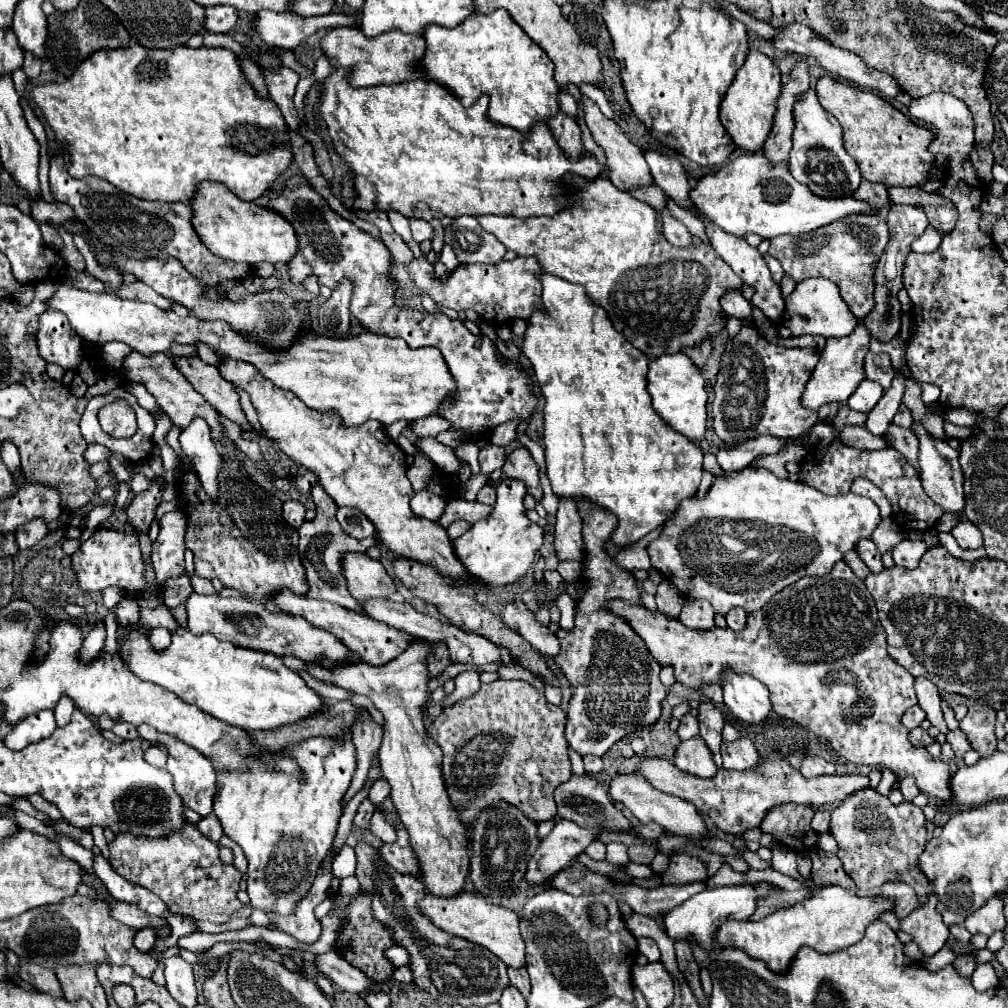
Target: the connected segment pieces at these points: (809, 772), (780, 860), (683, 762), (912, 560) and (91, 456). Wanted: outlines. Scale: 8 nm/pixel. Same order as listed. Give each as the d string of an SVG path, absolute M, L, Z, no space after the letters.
M808 756L808 758L802 762L800 772L802 772L806 778L814 778L814 776L824 776L824 774L836 774L836 766L834 766L832 762L826 762L826 760L820 758L820 756Z
M776 842L772 846L772 854L774 854L772 856L774 870L778 870L778 872L782 872L782 874L786 874L786 876L790 876L790 878L794 878L798 882L804 882L804 878L796 870L796 854L788 846Z
M700 738L680 742L680 746L676 748L674 764L682 772L690 772L698 778L712 778L718 772L718 768L712 762L712 754L708 752L708 746Z
M902 540L894 550L892 550L892 558L894 558L894 564L896 566L902 566L902 568L916 568L922 554L928 550L928 546L924 542L912 542L912 540Z
M92 444L86 448L84 452L84 458L88 460L88 464L96 464L96 462L102 462L102 460L108 460L110 454L106 452L104 446L98 446L98 444Z

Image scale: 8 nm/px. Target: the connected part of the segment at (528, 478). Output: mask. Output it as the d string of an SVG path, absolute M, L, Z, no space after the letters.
M520 446L516 448L508 458L506 464L502 466L502 472L508 478L520 478L528 484L528 492L534 496L536 502L542 500L542 488L540 488L540 480L538 480L538 466L534 462L534 458L530 456L528 448Z

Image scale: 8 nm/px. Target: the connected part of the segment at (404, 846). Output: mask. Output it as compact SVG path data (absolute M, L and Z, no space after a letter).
M396 820L396 842L394 844L384 844L380 850L380 856L384 856L384 862L392 866L394 870L402 874L412 874L418 876L418 862L412 852L412 846L408 842L408 832L400 820Z

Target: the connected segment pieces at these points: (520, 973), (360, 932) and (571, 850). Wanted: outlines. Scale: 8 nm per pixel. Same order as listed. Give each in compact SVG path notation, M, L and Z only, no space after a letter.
M508 968L508 976L510 976L510 984L512 984L514 988L518 988L524 998L528 998L528 992L530 992L532 986L530 986L526 968L518 968L518 970L516 970L516 968Z
M358 894L350 906L350 910L344 912L344 930L340 932L338 940L336 940L336 952L348 960L352 966L360 968L366 976L370 976L376 982L384 982L390 978L394 966L384 958L384 948L392 946L392 932L386 930L378 920L374 920L372 910L370 910L370 896L366 894Z
M558 820L554 830L542 840L540 848L528 862L526 880L532 886L542 886L548 876L566 868L590 842L600 834L598 828L582 828L572 820Z

